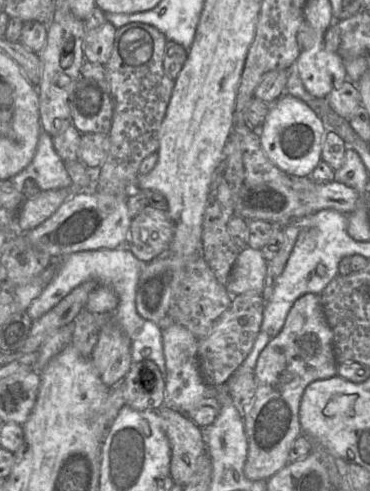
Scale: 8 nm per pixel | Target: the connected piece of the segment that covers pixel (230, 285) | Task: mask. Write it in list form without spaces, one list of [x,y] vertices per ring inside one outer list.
[[[249,246],[242,249],[232,267],[226,285],[232,296],[249,291],[262,293],[267,273],[267,261],[261,250]]]

